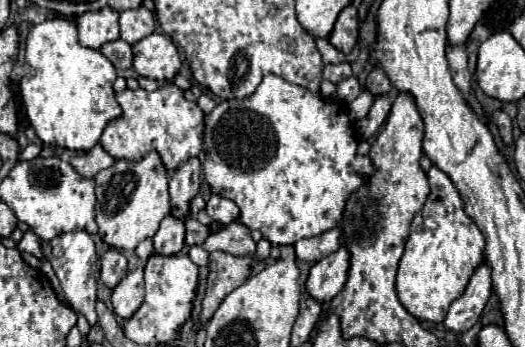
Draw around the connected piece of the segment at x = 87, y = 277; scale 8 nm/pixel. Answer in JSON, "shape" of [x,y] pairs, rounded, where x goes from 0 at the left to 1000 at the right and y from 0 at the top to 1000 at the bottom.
{"shape":[[[137,666],[137,671],[118,671],[107,689],[99,689],[88,712],[84,729],[114,810],[122,856],[137,873],[141,890],[149,890],[171,937],[183,931],[183,781],[187,781],[187,735],[175,683],[164,666]]]}

